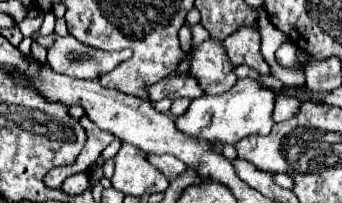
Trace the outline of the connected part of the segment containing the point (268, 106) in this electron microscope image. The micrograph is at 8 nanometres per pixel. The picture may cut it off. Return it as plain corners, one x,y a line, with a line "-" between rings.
239,78
235,86
221,94
221,96
201,96
197,100
191,100
185,114
175,118
175,124
181,128
181,132
203,138
203,140
217,140
219,144
235,144
237,140
251,136
251,134
269,134
273,128
273,108
275,108
275,92
267,88
257,78

